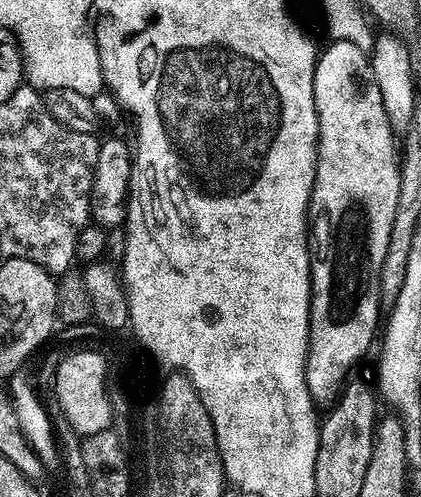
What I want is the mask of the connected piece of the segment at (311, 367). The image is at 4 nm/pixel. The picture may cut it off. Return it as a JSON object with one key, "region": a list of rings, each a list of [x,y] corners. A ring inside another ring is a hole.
{"region":[[[332,42],[328,44],[328,47],[323,47],[322,53],[316,59],[316,71],[314,72],[314,104],[316,105],[316,115],[318,116],[318,140],[316,141],[316,175],[314,176],[314,184],[312,185],[312,201],[310,203],[310,265],[312,268],[312,304],[308,307],[308,361],[304,363],[304,379],[308,385],[308,391],[312,397],[313,403],[321,404],[320,402],[328,402],[328,404],[335,403],[336,399],[340,397],[345,385],[348,373],[352,370],[352,365],[367,352],[372,346],[372,341],[377,341],[378,328],[376,332],[376,325],[378,327],[382,322],[382,309],[380,304],[379,294],[379,280],[380,280],[380,269],[382,268],[383,261],[386,260],[387,245],[390,244],[391,238],[391,226],[394,224],[395,210],[398,208],[399,198],[399,178],[400,178],[400,158],[398,157],[398,138],[394,133],[394,127],[392,122],[389,120],[386,114],[386,108],[384,107],[384,100],[380,95],[380,88],[378,86],[378,80],[374,76],[372,71],[372,64],[369,55],[362,48],[358,48],[354,44],[349,42]]]}

